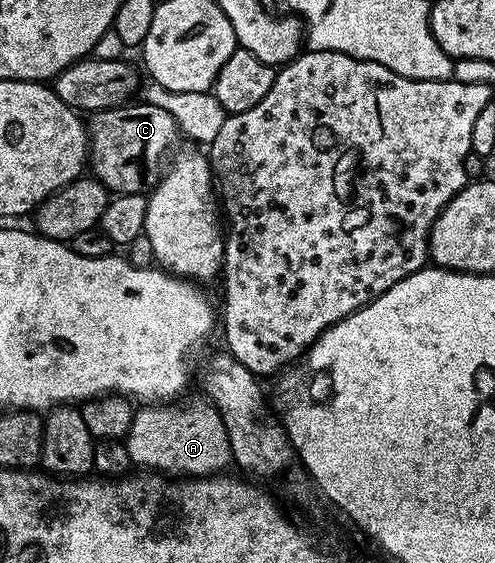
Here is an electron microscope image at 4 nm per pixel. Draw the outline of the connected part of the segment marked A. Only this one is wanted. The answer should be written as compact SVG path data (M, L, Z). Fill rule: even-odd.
M205 402L185 404L182 408L173 407L177 406L141 406L134 411L129 432L123 441L133 465L170 478L196 478L224 473L228 469L225 467L233 464L233 451L227 438L225 423L217 409Z

